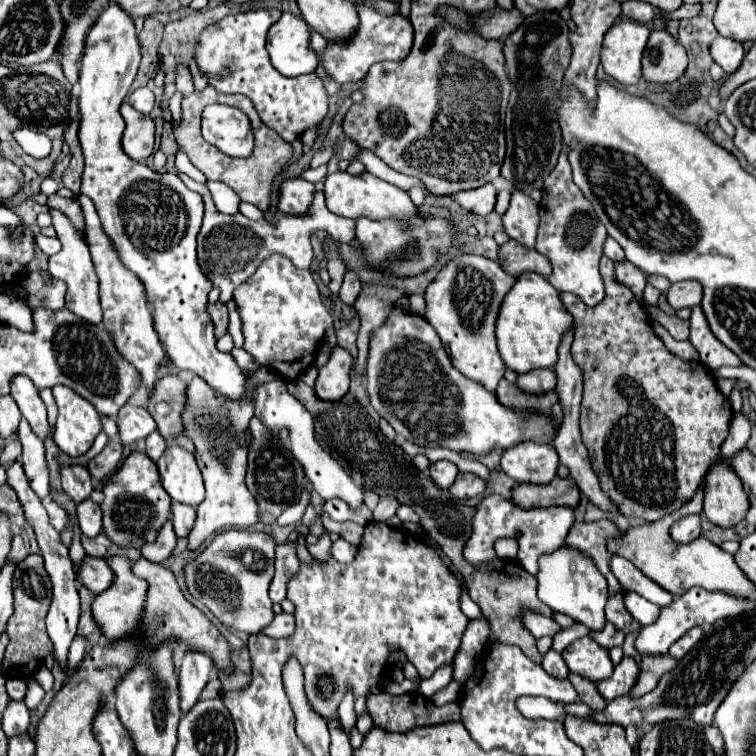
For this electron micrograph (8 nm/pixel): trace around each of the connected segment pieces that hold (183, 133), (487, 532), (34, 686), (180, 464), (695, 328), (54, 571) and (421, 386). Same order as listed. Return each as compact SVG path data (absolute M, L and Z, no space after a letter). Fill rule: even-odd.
M207 86L201 92L193 92L191 96L183 98L183 102L181 102L181 124L173 126L173 136L175 136L175 142L177 142L179 150L189 156L191 164L195 168L199 168L207 176L207 180L223 180L225 184L229 184L241 196L241 200L245 200L249 204L255 204L261 212L269 210L273 180L281 172L281 168L291 160L293 150L291 150L289 142L285 142L281 136L277 136L277 132L273 132L271 128L265 128L265 124L261 124L261 118L257 116L257 112L255 112L255 108L253 108L253 104L247 96L241 96L241 94L225 96L225 94L217 92L213 86ZM207 104L235 106L249 118L251 128L253 128L253 136L255 136L255 148L253 148L251 156L231 158L231 156L223 154L221 150L217 150L215 146L211 146L209 142L203 140L199 120L201 120L201 112Z
M497 494L485 496L477 506L477 512L475 512L475 518L473 518L473 534L471 534L469 542L465 544L463 556L473 566L479 566L481 562L489 562L489 560L495 558L495 550L493 550L495 540L515 538L519 542L519 562L521 562L521 566L529 574L537 574L537 570L539 570L537 560L543 554L549 554L563 544L563 540L565 540L573 522L575 522L575 508L569 508L569 506L523 510L503 496L497 496Z
M31 680L31 682L27 682L27 694L25 694L25 706L29 708L29 710L33 710L39 702L41 702L41 698L43 698L43 688L37 684L37 680Z
M169 446L157 460L157 468L163 488L171 496L171 500L189 506L199 506L203 502L203 478L191 452L179 446Z
M695 306L691 310L691 320L689 322L691 322L689 342L697 348L699 358L705 366L709 366L713 370L717 370L721 366L741 366L741 360L713 336L701 306Z
M15 460L13 464L7 466L7 484L15 490L19 502L21 502L21 508L23 508L23 514L25 514L25 520L33 526L35 530L35 536L37 536L37 544L41 548L41 556L45 560L45 570L51 578L51 584L53 584L53 602L51 602L51 608L49 608L49 614L47 614L47 634L55 646L55 660L61 664L61 668L67 672L67 652L69 652L69 646L75 638L75 632L77 632L77 622L79 622L79 594L77 594L77 582L75 582L75 570L73 570L73 562L67 554L67 546L61 542L59 538L59 532L51 526L49 522L49 516L41 504L41 500L37 498L37 494L29 488L29 482L25 480L25 472L23 472L23 466L19 460Z
M393 310L387 322L375 330L369 344L369 360L367 360L367 390L373 408L381 418L389 420L397 434L405 436L409 442L423 448L449 448L455 452L467 452L473 456L489 454L497 444L505 450L523 440L537 440L539 436L555 436L555 428L551 426L551 418L541 414L521 414L505 408L497 402L493 392L485 392L479 382L463 376L449 360L437 332L427 324L425 318L415 314L405 314Z

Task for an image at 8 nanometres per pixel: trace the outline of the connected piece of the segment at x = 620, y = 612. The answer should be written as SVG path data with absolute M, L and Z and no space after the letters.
M619 592L617 596L609 596L607 600L607 606L605 606L605 614L607 614L607 622L611 622L617 630L621 630L623 634L629 634L629 632L635 632L639 630L639 624L635 624L629 616L629 612L625 610L623 606L623 592Z

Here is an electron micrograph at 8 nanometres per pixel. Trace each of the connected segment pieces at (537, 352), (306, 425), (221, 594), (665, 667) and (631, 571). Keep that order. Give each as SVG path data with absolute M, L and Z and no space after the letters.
M527 272L515 282L509 296L505 296L497 318L495 334L501 358L505 360L507 368L517 374L525 374L537 368L553 368L557 362L557 348L561 338L565 332L573 330L573 326L575 320L561 304L559 292L543 276Z
M277 378L273 382L267 382L263 386L257 386L257 390L253 392L253 402L255 402L255 416L267 426L267 428L289 428L289 442L291 442L291 452L293 456L301 462L301 466L305 468L305 476L309 478L309 482L313 484L313 490L325 498L343 498L351 508L357 508L363 502L363 488L357 486L351 476L317 444L315 440L315 432L313 432L313 418L311 414L305 410L305 406L289 394L287 390L287 382Z
M225 530L217 534L205 550L199 550L183 566L189 594L203 602L225 626L241 632L259 632L273 620L273 602L267 588L273 580L275 542L265 532Z
M669 654L667 656L643 656L639 680L633 686L633 690L631 690L629 696L637 698L637 696L643 696L643 694L651 692L657 686L659 678L663 674L667 674L669 670L673 670L675 666L677 666L677 660L673 660Z
M621 556L611 558L611 572L619 580L619 584L625 592L635 590L637 594L641 594L649 602L655 602L661 608L673 602L673 594L669 594L667 590L661 590L655 582L651 582L643 572L637 572L637 568Z

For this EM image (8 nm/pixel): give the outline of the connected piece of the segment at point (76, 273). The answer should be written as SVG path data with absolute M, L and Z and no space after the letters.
M51 210L51 216L53 216L53 228L57 230L57 238L61 240L63 250L49 258L49 274L59 278L59 280L61 278L65 280L65 284L67 284L67 296L65 296L67 304L65 306L71 312L75 312L77 316L81 316L83 320L87 320L91 324L99 324L103 317L100 305L99 281L97 274L93 272L93 262L91 262L91 256L89 256L89 248L85 248L85 244L81 240L81 234L75 232L73 224L69 224L69 220L63 218L59 210Z

